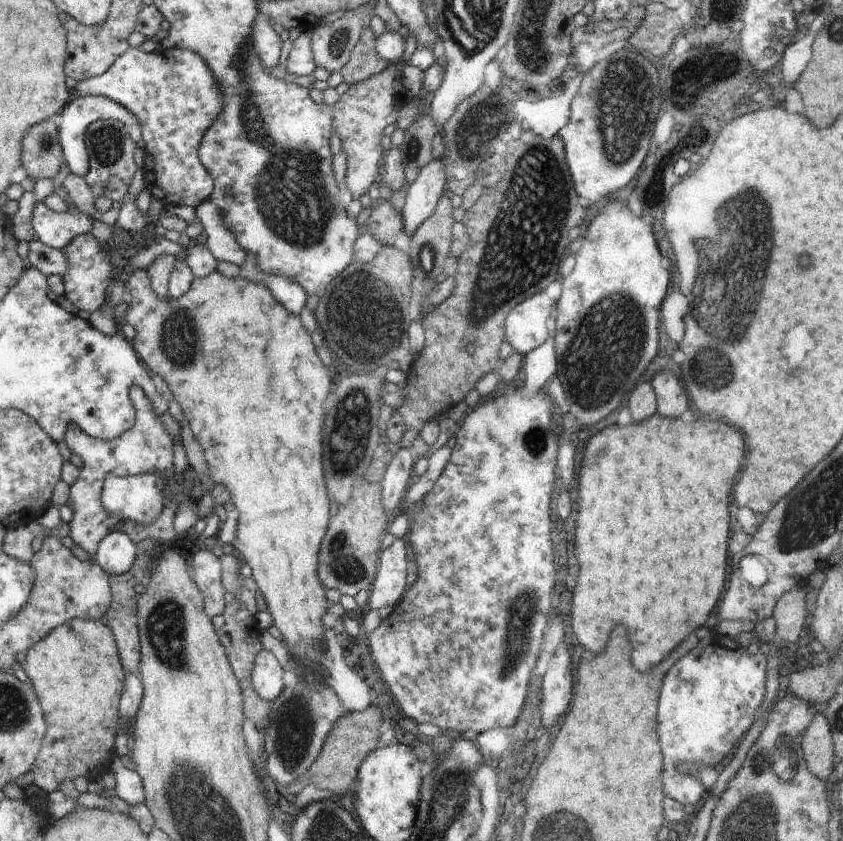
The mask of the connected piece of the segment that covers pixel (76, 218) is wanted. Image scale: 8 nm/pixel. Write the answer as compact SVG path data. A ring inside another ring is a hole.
M39 202L34 208L31 225L38 241L51 249L62 250L70 244L70 240L90 233L92 220L94 218L84 213L55 213Z

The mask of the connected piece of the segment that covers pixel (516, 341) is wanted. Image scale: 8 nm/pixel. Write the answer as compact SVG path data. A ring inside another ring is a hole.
M554 281L545 292L538 292L532 298L520 302L506 316L505 342L510 344L514 352L524 356L541 346L548 337L554 337L557 304L561 294L561 283Z

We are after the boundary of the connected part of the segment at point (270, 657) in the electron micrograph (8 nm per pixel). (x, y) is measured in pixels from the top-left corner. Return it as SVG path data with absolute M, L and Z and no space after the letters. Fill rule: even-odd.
M263 649L256 656L251 671L252 688L260 699L271 702L284 688L284 670L271 651Z

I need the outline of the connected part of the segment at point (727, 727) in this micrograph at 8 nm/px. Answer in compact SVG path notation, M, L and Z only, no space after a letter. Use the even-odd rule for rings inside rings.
M714 632L680 658L664 678L658 704L658 738L664 754L664 797L679 804L695 805L705 794L696 776L680 774L676 764L726 763L750 730L766 694L768 655L749 654L734 639Z

